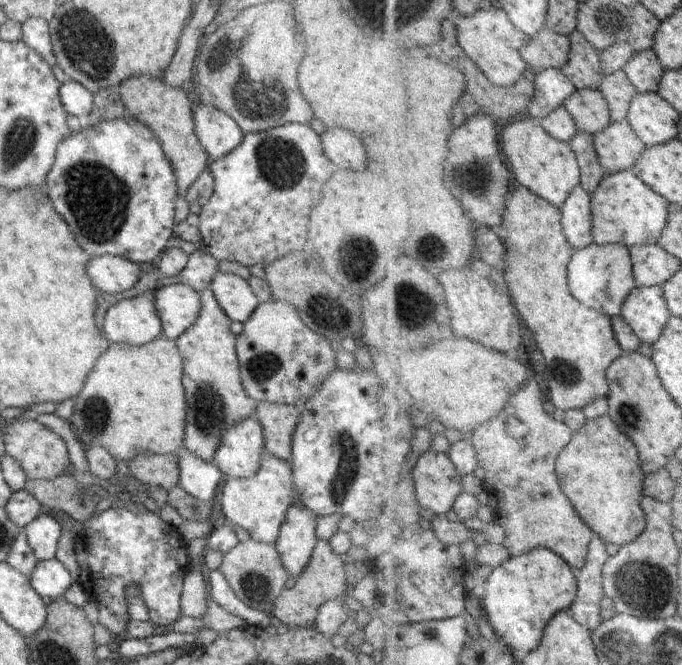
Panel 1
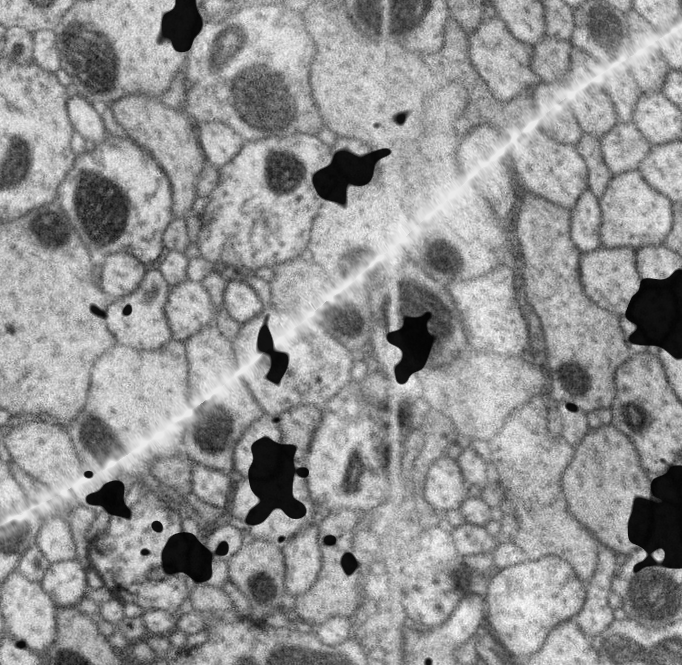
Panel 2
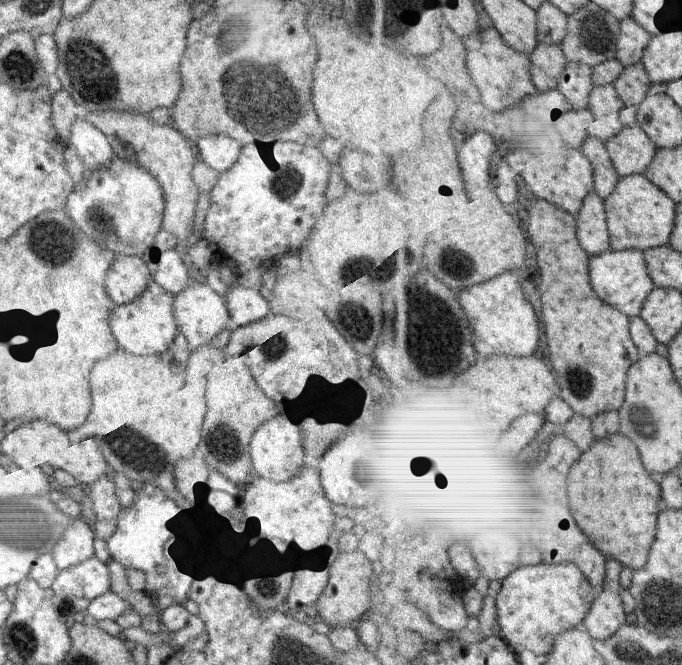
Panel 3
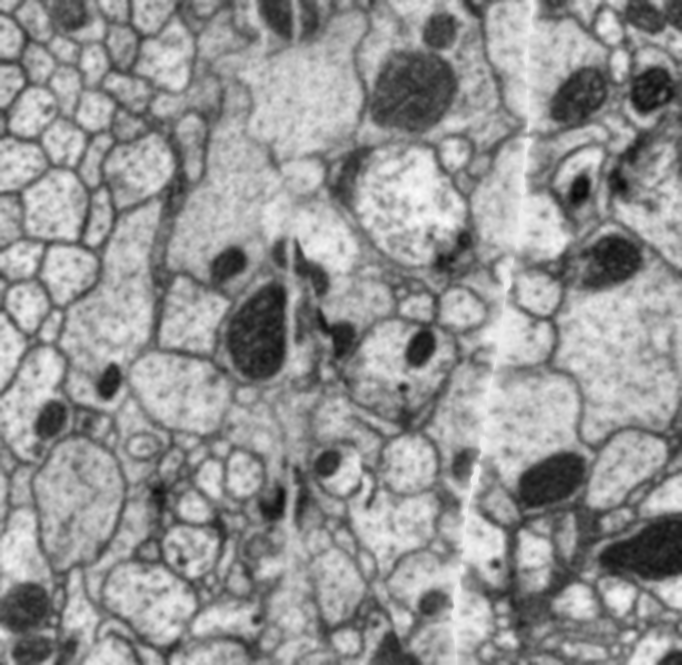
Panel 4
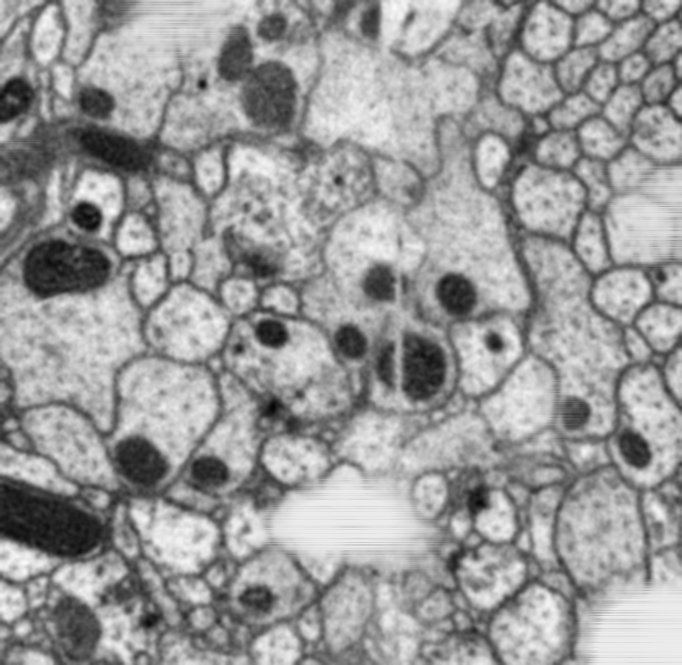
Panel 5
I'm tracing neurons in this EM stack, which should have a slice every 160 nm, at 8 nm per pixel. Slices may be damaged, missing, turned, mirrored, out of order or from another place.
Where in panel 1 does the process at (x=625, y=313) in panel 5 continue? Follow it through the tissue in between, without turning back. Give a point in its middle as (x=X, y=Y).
(x=603, y=277)

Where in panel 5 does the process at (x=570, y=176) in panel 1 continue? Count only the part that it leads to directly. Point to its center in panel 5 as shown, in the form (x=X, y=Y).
(x=552, y=201)

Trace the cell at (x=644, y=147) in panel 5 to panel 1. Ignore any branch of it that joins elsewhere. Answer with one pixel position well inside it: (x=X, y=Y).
(x=656, y=120)

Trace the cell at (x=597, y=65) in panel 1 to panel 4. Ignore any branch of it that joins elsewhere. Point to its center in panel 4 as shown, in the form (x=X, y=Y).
(x=91, y=63)

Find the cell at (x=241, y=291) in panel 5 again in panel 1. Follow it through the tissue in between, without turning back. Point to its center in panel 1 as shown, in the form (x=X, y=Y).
(x=178, y=306)

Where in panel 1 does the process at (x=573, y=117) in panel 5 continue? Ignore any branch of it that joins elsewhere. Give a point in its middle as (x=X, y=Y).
(x=553, y=87)

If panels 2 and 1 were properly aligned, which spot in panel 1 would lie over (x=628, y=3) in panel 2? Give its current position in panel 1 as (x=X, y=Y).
(x=632, y=0)

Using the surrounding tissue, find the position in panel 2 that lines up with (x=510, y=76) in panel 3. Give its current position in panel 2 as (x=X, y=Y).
(x=517, y=73)

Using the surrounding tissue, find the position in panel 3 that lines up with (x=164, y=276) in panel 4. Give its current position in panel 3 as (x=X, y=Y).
(x=526, y=288)

